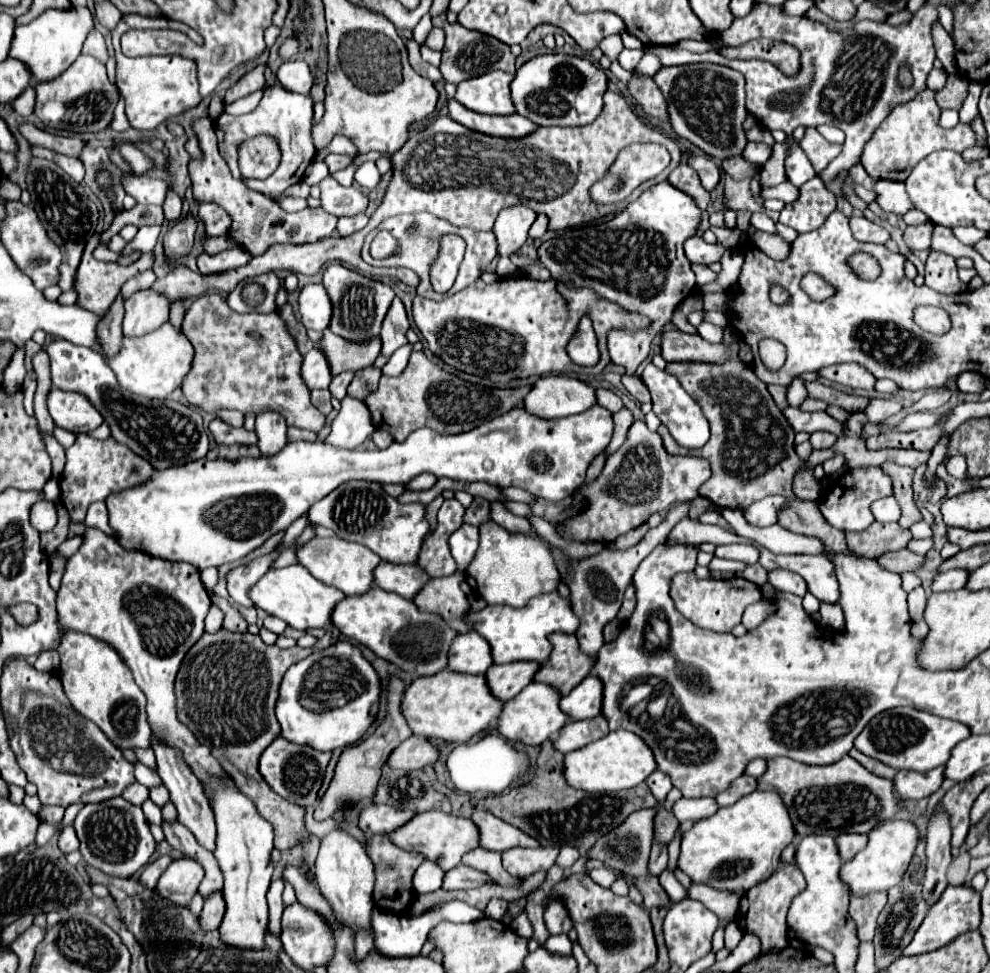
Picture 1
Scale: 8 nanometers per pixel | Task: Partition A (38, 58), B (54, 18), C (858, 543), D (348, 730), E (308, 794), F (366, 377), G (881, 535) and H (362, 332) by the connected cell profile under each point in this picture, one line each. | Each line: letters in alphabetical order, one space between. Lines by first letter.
A B
C G
D
E
F
H

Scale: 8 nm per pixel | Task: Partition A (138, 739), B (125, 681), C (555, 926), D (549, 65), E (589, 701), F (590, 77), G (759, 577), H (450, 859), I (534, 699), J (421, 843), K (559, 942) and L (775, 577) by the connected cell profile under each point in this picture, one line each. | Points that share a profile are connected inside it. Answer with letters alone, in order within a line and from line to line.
A B
C
D F
E
G
H J
I
K
L

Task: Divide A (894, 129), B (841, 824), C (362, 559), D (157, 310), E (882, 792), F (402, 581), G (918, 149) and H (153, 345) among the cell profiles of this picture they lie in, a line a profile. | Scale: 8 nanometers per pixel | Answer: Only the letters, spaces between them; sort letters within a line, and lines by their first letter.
A G
B E
C
D
F
H

